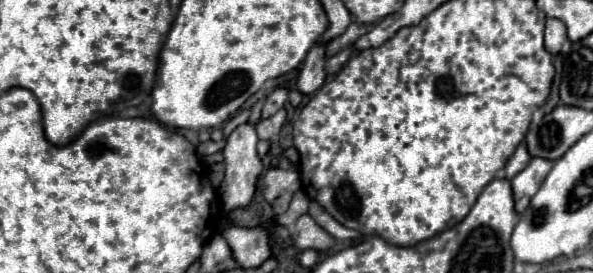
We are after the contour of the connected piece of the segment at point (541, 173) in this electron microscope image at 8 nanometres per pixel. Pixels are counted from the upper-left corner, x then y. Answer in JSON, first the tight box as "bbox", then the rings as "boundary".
{"bbox":[511,157,553,213],"boundary":[[[533,157],[531,163],[511,179],[513,197],[515,197],[515,209],[519,213],[523,213],[529,207],[529,201],[533,199],[533,195],[541,187],[541,183],[547,177],[551,167],[553,167],[553,161],[543,159],[543,157]]]}

